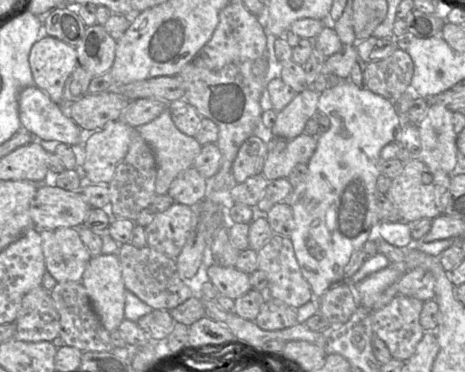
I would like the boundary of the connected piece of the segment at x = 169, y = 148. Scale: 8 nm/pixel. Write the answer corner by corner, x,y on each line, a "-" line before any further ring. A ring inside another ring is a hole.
165,109
153,121
141,125
137,130
151,147
156,163
157,177
155,183
155,192
157,195
167,194
171,183
183,171
193,166
194,160
199,155
202,146
194,137
187,136
179,131
175,126
171,114
168,109

